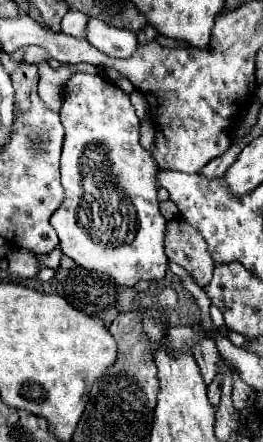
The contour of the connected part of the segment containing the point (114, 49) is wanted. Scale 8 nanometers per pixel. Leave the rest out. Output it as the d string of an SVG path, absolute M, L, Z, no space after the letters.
M92 18L88 22L86 34L88 34L86 36L88 42L94 48L98 48L102 54L112 56L112 58L128 58L138 48L138 40L136 40L134 32L124 30L124 28L108 26L108 24L104 24L96 18Z

